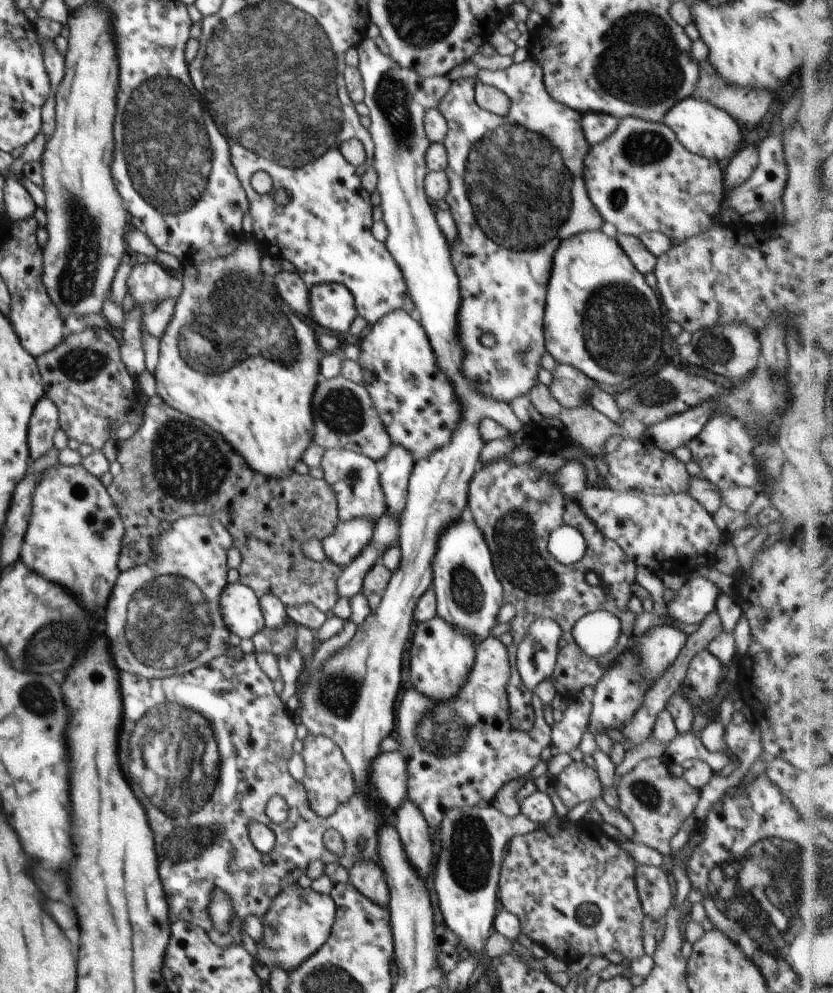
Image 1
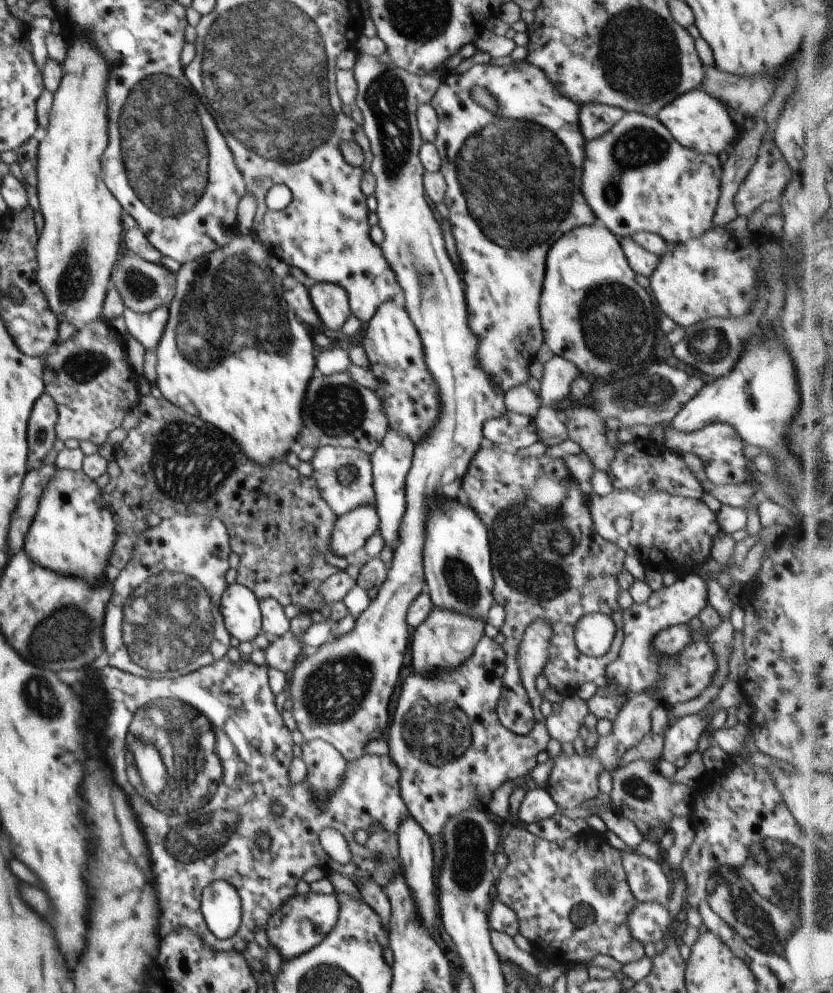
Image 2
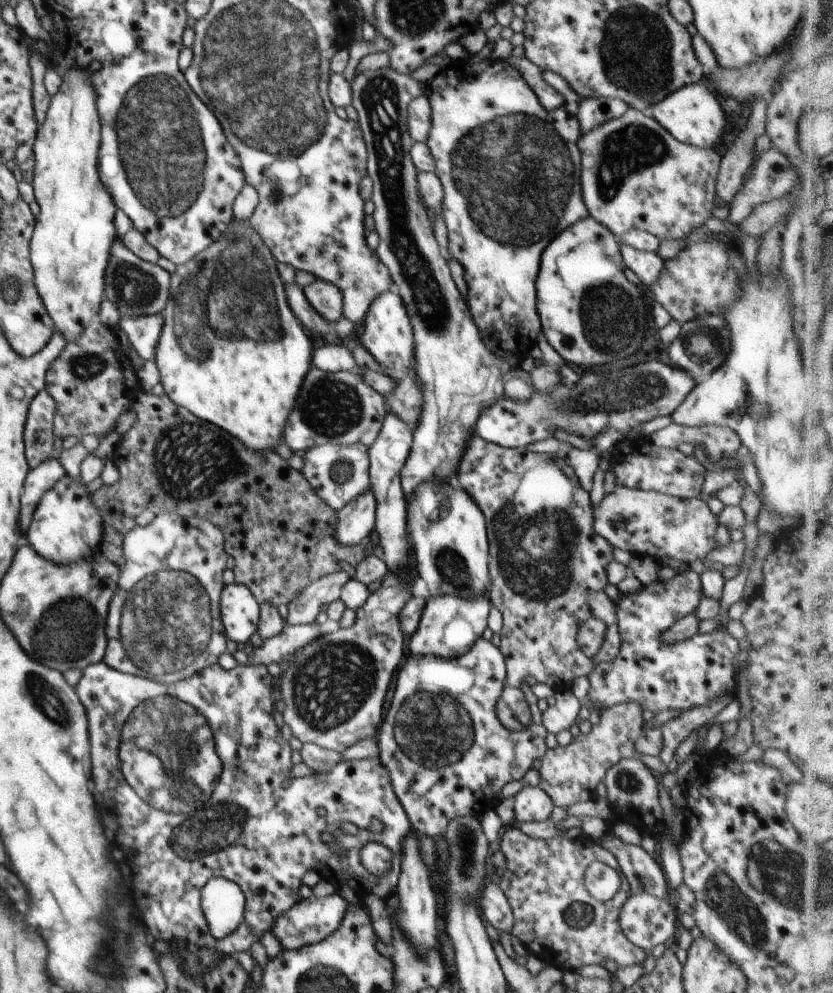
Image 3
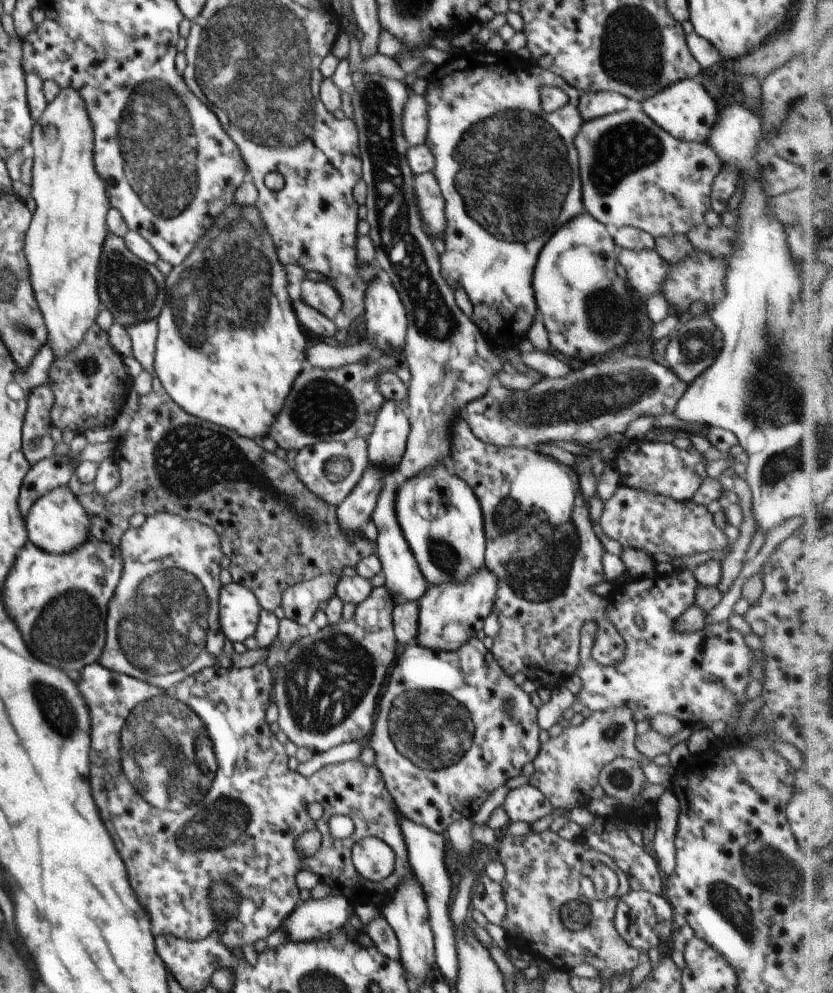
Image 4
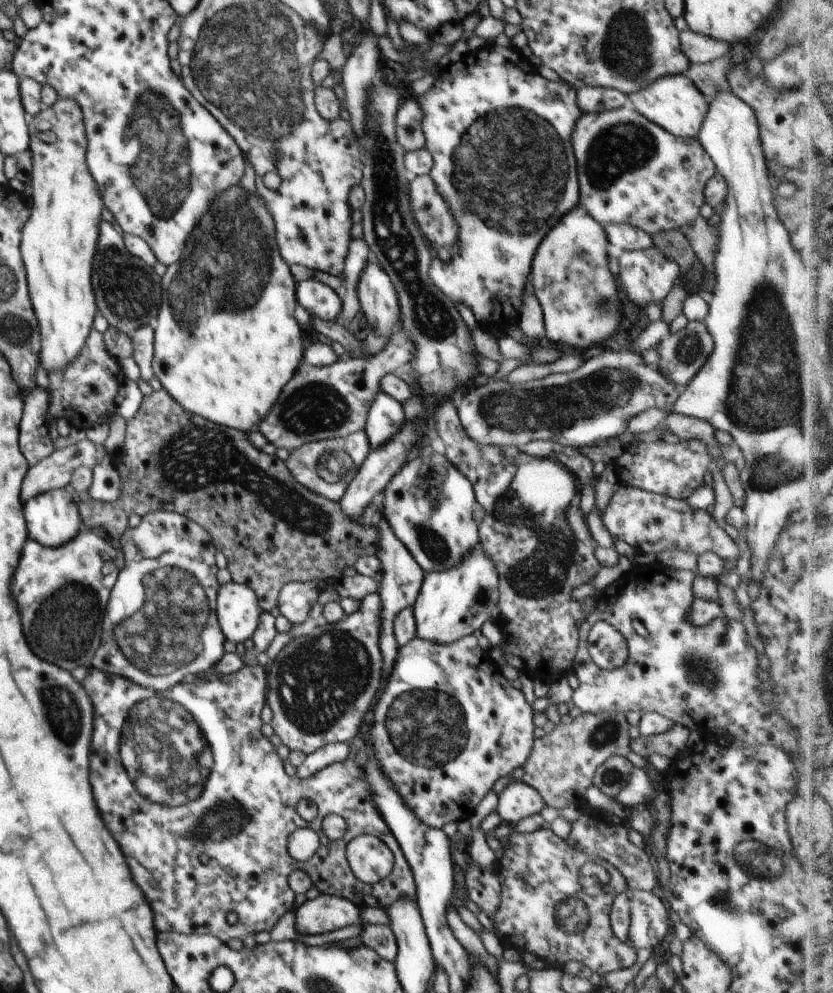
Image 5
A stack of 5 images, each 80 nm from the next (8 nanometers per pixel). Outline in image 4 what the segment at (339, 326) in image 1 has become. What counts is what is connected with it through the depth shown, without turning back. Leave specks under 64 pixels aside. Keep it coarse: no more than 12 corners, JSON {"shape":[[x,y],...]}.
{"shape":[[302,282],[300,299],[332,321],[343,306],[326,282]]}

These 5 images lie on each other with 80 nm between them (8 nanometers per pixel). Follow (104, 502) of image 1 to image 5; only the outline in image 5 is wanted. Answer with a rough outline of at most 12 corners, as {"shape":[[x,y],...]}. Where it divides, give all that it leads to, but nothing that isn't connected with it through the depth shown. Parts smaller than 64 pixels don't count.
{"shape":[[70,491],[24,506],[28,538],[57,548],[83,528]]}

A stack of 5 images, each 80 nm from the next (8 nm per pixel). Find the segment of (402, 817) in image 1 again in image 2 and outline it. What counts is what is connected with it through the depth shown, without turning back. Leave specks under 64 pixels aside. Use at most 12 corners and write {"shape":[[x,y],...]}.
{"shape":[[408,814],[397,841],[402,872],[432,933],[436,920],[429,834]]}

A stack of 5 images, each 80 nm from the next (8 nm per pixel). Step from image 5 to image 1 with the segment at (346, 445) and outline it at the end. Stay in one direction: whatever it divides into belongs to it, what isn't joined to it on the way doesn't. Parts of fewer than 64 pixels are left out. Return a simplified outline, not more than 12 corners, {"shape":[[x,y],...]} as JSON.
{"shape":[[326,449],[323,479],[339,521],[386,513],[368,456]]}

